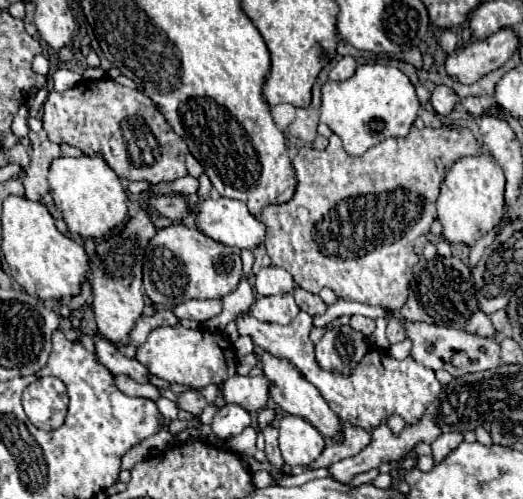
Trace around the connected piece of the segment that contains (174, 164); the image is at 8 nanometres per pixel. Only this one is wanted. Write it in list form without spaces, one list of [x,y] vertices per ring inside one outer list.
[[[112,78],[82,80],[64,92],[52,90],[44,102],[42,122],[52,142],[72,144],[84,154],[102,154],[124,180],[148,180],[156,184],[188,176],[184,164],[188,144],[184,144],[184,138],[172,132],[160,108],[146,94],[122,86]]]

